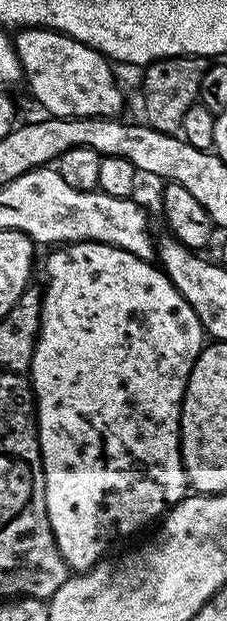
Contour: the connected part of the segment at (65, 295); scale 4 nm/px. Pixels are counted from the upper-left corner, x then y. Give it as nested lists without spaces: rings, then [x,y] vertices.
[[[73,242],[55,248],[44,264],[47,287],[42,287],[43,307],[39,338],[31,357],[31,389],[35,391],[35,416],[39,423],[39,447],[45,472],[45,500],[49,524],[57,540],[57,548],[72,571],[92,570],[108,557],[107,549],[122,538],[131,538],[150,522],[158,523],[163,515],[189,493],[187,473],[183,467],[179,443],[179,421],[183,411],[183,397],[193,364],[205,345],[205,331],[197,320],[197,312],[189,308],[185,296],[169,281],[158,265],[148,259],[138,258],[116,246],[100,242]]]

